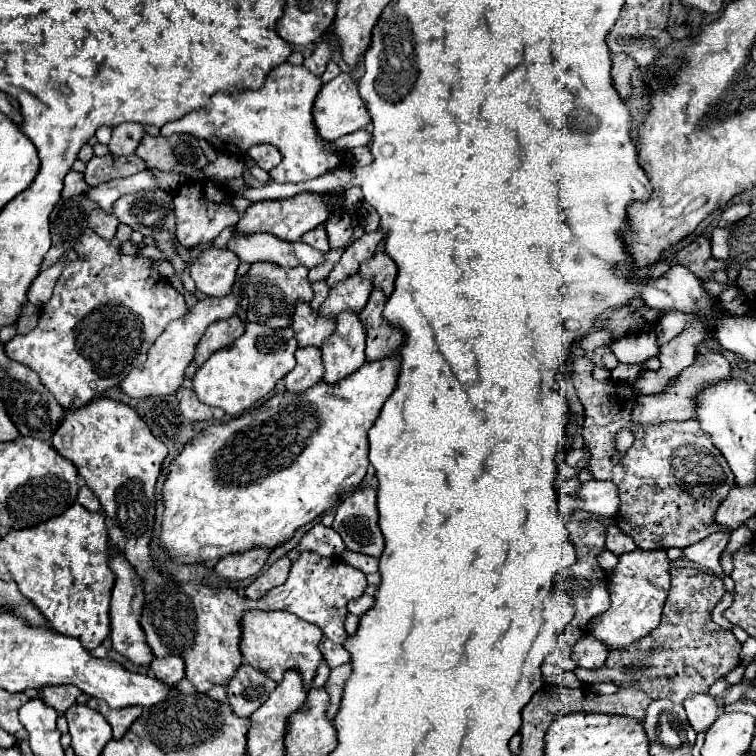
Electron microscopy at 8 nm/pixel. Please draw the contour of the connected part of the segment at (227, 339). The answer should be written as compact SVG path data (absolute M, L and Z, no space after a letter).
M233 316L229 320L213 322L207 328L207 332L203 334L203 340L195 348L193 362L197 364L197 368L201 368L201 364L207 362L213 352L233 344L233 340L237 340L243 332L245 332L245 324L243 324L243 320L239 316Z

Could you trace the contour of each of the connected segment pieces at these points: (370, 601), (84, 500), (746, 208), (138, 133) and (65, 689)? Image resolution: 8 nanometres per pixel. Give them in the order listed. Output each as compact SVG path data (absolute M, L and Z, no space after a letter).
M363 594L361 598L357 598L357 600L351 600L349 602L349 612L351 614L355 614L355 616L361 616L361 614L365 614L369 608L373 608L373 604L375 604L375 598L373 596L367 596L367 594Z
M85 484L81 486L77 500L79 500L79 504L83 504L83 506L85 506L87 510L91 510L91 512L99 512L99 510L101 510L101 504L99 504L97 496L95 496L95 494L93 494L93 490L91 490L91 488L87 488Z
M741 202L741 204L733 204L733 206L729 206L729 208L721 214L719 226L729 226L729 224L745 218L749 212L751 212L751 206L749 206L749 204L743 204L743 202Z
M121 124L113 128L113 138L109 142L111 154L131 156L137 150L137 144L145 136L145 126L141 124Z
M49 686L49 688L41 688L39 694L51 708L55 708L59 714L63 714L71 704L75 704L81 690L73 688L73 686Z

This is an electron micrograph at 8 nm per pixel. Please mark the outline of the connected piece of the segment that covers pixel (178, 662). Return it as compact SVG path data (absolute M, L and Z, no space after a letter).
M167 656L167 658L155 658L149 664L149 670L155 678L163 680L165 684L177 684L185 678L185 662L179 656Z

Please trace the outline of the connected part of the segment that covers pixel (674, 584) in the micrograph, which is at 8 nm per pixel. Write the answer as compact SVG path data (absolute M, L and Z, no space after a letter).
M671 568L671 588L661 624L627 648L611 650L601 668L575 668L573 672L585 684L611 682L619 688L643 690L653 700L667 698L677 704L681 704L687 694L707 692L715 680L725 678L739 664L741 652L741 642L711 618L723 594L725 586L719 576L699 568Z

